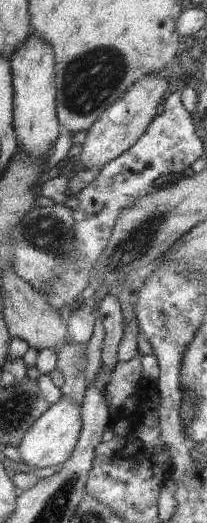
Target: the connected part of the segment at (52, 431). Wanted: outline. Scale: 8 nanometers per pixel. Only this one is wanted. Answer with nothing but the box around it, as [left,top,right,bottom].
[20,396,82,468]

